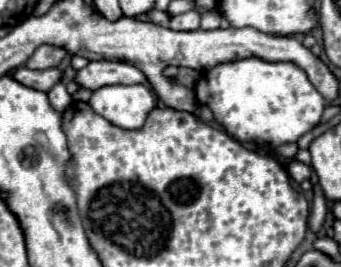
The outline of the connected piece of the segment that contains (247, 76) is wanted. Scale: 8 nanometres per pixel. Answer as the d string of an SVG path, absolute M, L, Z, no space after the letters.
M257 57L229 61L209 69L199 77L195 95L201 105L211 109L215 123L231 137L269 147L295 143L301 135L319 125L325 109L325 99L297 65L267 63Z

